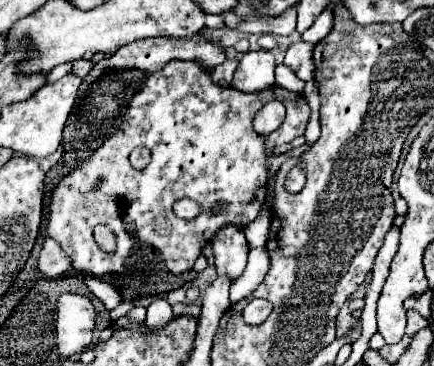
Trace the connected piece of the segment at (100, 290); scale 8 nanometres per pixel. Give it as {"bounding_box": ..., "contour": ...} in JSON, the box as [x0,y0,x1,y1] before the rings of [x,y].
{"bounding_box":[81,274,121,310],"contour":[[[81,274],[81,278],[83,278],[83,282],[85,282],[85,286],[105,304],[105,308],[107,310],[113,310],[119,302],[121,302],[121,296],[119,296],[119,292],[111,286],[111,284],[107,284],[107,282],[101,282],[101,280],[97,280],[97,278],[93,278],[93,276],[83,276]]]}

